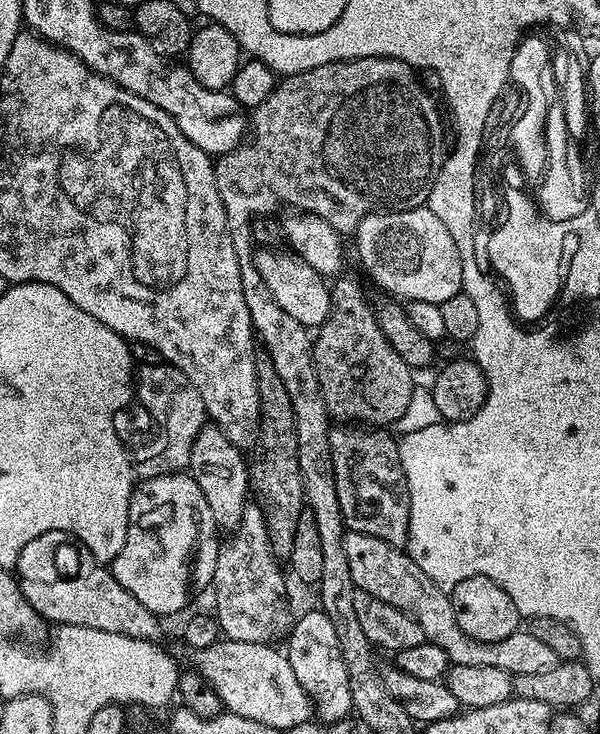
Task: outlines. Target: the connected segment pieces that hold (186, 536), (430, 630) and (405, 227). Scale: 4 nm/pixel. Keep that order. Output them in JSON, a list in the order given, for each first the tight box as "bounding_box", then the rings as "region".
[{"bounding_box":[110,471,221,618],"region":[[[183,471],[169,472],[166,476],[149,475],[135,485],[130,498],[126,542],[120,553],[110,561],[110,571],[115,580],[146,608],[161,618],[171,612],[180,612],[195,592],[207,589],[212,582],[214,566],[220,553],[221,541],[216,540],[218,526],[202,498],[198,482]]]},{"bounding_box":[340,531,560,675],"region":[[[345,531],[343,535],[340,546],[346,560],[344,566],[353,587],[414,617],[422,628],[425,641],[441,647],[449,663],[462,666],[498,666],[512,675],[542,674],[560,663],[554,650],[548,649],[547,645],[539,642],[527,630],[517,630],[496,643],[470,638],[458,626],[449,593],[428,578],[408,553],[374,538],[373,535],[349,531]]]},{"bounding_box":[354,206,463,304],"region":[[[427,206],[401,212],[391,210],[371,212],[360,220],[354,239],[356,239],[356,252],[360,255],[360,264],[368,271],[367,279],[369,281],[372,279],[378,287],[385,288],[388,291],[385,293],[389,297],[399,298],[404,302],[417,300],[441,304],[446,302],[446,298],[454,298],[454,294],[463,289],[462,258],[458,254],[458,246],[454,246],[454,238],[450,230],[442,226],[438,214],[434,214]]]}]

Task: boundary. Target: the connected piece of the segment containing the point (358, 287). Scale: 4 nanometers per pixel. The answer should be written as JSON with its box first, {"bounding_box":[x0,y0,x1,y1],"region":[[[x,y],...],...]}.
{"bounding_box":[312,274,413,422],"region":[[[341,274],[331,281],[332,310],[327,320],[320,325],[312,345],[312,362],[316,367],[316,381],[320,386],[319,395],[329,417],[337,416],[340,422],[376,422],[380,420],[400,420],[412,404],[413,369],[398,358],[398,350],[386,342],[386,334],[376,321],[373,301],[368,301],[365,281],[356,276]]]}

